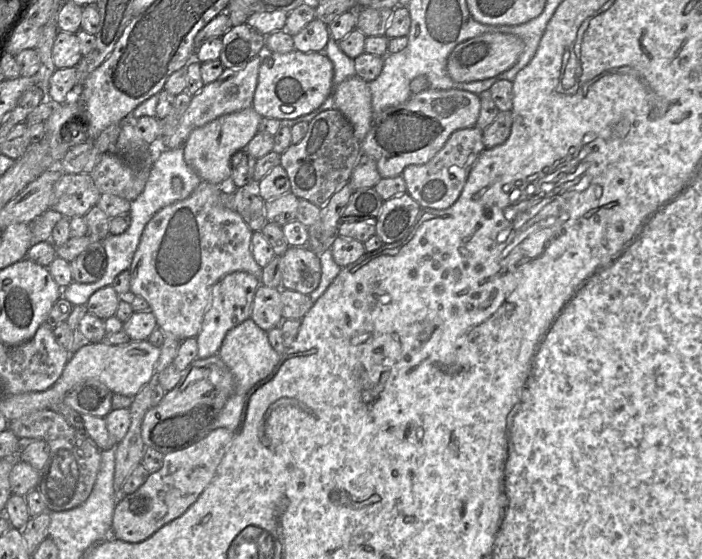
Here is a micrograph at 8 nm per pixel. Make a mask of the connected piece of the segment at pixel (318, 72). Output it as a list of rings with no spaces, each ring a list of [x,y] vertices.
[[[295,49],[289,53],[264,51],[252,107],[262,118],[291,120],[305,116],[327,99],[333,75],[333,63],[324,52],[303,53]]]

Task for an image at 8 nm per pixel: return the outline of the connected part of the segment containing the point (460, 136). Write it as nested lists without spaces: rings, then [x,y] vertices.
[[[474,126],[454,131],[441,150],[423,165],[407,166],[401,176],[408,193],[421,208],[444,210],[451,207],[459,198],[472,167],[486,149],[482,131]]]

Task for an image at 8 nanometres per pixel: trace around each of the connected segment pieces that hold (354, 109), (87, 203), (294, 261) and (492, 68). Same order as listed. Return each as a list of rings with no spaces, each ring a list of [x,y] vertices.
[[[358,75],[342,81],[334,91],[334,109],[346,117],[357,141],[362,143],[374,115],[369,83]]]
[[[63,174],[55,183],[50,209],[61,213],[64,217],[84,217],[97,205],[101,193],[90,174]]]
[[[289,247],[281,257],[281,288],[309,295],[321,279],[320,258],[308,247]]]
[[[484,33],[458,44],[447,59],[447,72],[455,82],[485,80],[509,70],[524,49],[523,41],[511,34]]]

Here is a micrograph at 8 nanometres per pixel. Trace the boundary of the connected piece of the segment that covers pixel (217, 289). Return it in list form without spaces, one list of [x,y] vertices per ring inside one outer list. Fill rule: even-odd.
[[[238,271],[225,275],[213,286],[210,304],[196,336],[197,358],[208,358],[217,354],[226,333],[250,318],[254,295],[259,285],[260,279],[247,272]]]

